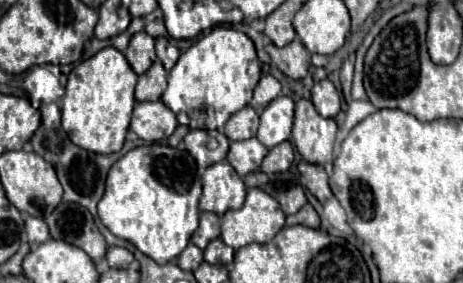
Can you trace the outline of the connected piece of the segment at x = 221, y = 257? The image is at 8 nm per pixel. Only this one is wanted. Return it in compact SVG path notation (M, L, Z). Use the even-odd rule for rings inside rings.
M220 238L212 240L204 250L204 260L208 264L230 264L234 258L234 250L226 246Z

